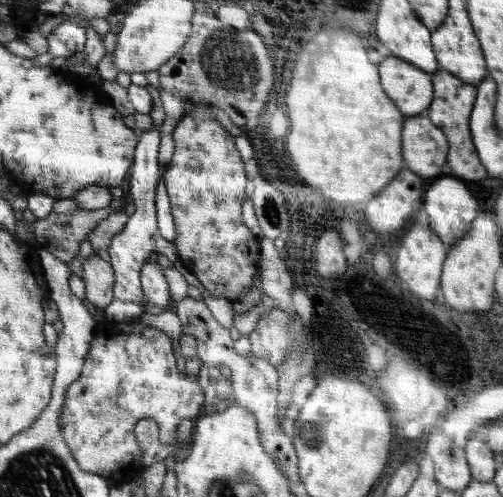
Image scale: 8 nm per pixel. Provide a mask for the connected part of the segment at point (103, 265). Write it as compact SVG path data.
M105 256L82 258L86 298L99 308L106 308L114 299L115 274Z

